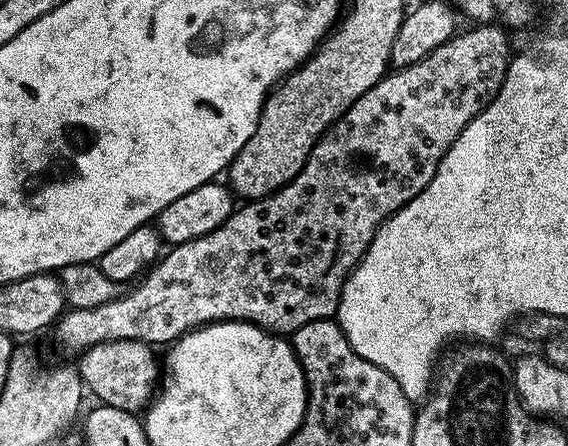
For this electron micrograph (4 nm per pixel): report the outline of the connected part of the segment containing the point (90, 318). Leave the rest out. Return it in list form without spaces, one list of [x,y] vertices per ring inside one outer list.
[[[481,24],[476,28],[469,29],[473,30],[467,31],[466,34],[454,33],[452,38],[447,39],[439,48],[435,48],[435,52],[431,52],[423,60],[419,60],[402,70],[386,73],[385,77],[379,80],[379,84],[375,84],[375,88],[363,92],[363,96],[359,96],[359,100],[355,100],[355,104],[351,104],[351,108],[347,108],[345,115],[322,134],[320,140],[315,144],[315,148],[307,156],[303,168],[287,185],[280,186],[276,192],[268,194],[266,198],[249,200],[238,205],[230,218],[219,228],[215,228],[215,232],[207,232],[207,236],[199,236],[195,240],[178,242],[172,248],[166,249],[161,257],[149,267],[144,277],[136,283],[138,286],[134,290],[129,290],[126,294],[124,291],[120,296],[112,298],[107,304],[99,304],[99,308],[70,309],[68,312],[62,313],[51,330],[54,344],[65,354],[80,356],[95,344],[114,342],[115,340],[172,344],[181,335],[187,334],[199,326],[207,326],[211,322],[253,322],[262,330],[268,330],[278,336],[292,336],[299,328],[303,328],[303,324],[311,324],[311,320],[333,318],[337,313],[337,301],[341,295],[345,277],[352,272],[357,261],[367,252],[367,248],[382,222],[386,218],[390,218],[399,208],[407,205],[412,198],[419,196],[419,192],[423,192],[423,188],[427,188],[427,184],[431,184],[431,176],[435,176],[443,156],[449,151],[451,144],[455,144],[459,132],[463,132],[463,128],[467,128],[469,121],[480,112],[481,107],[489,103],[490,98],[497,95],[503,84],[503,76],[507,72],[511,57],[509,38],[505,35],[508,34],[506,27],[496,24]]]

